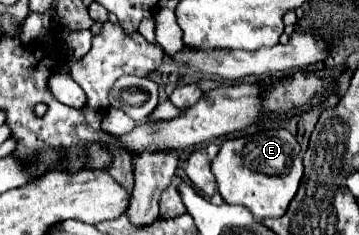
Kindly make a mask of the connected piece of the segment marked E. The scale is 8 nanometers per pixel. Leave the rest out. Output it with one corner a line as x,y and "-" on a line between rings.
258,129
244,137
226,139
212,161
218,191
230,205
246,205
256,219
282,217
294,199
302,179
302,155
296,137
288,129

